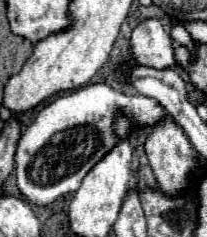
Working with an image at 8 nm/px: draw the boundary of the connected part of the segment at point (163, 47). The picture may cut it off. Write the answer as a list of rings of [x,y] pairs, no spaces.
[[[146,19],[132,31],[130,49],[134,59],[140,65],[148,65],[154,69],[172,67],[176,65],[176,59],[174,59],[176,47],[178,45],[164,31],[162,23],[156,19]]]

